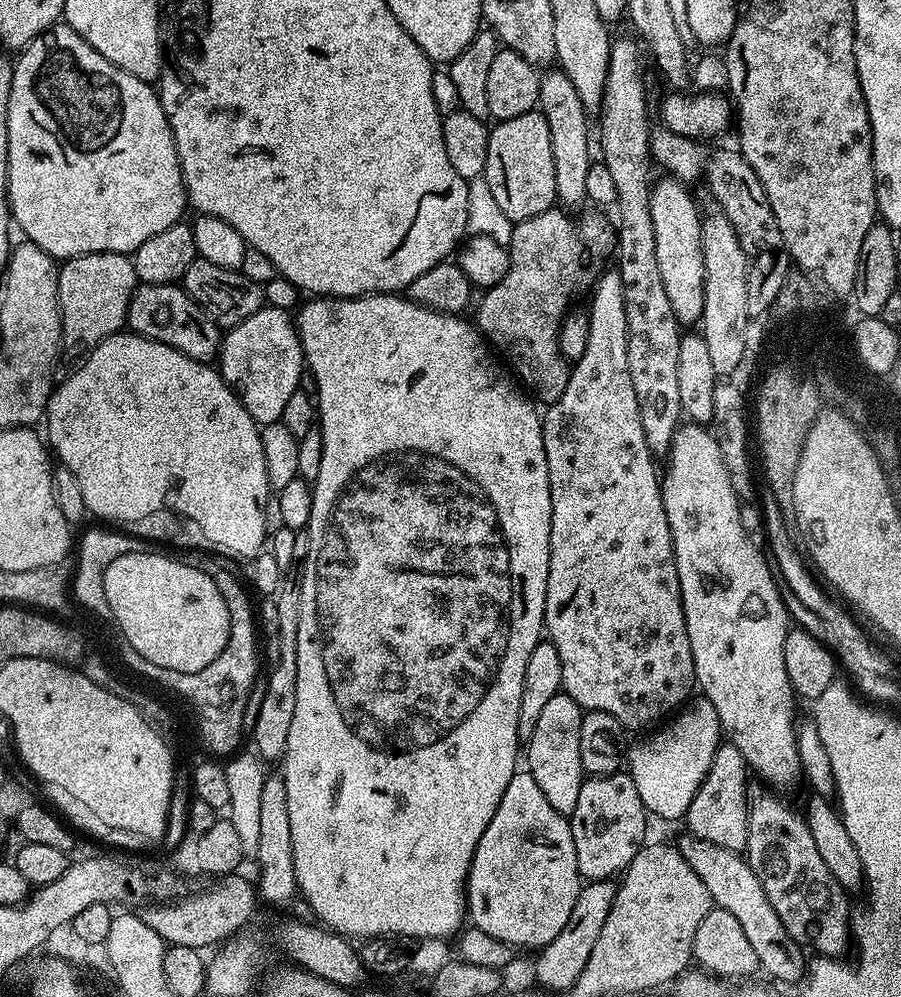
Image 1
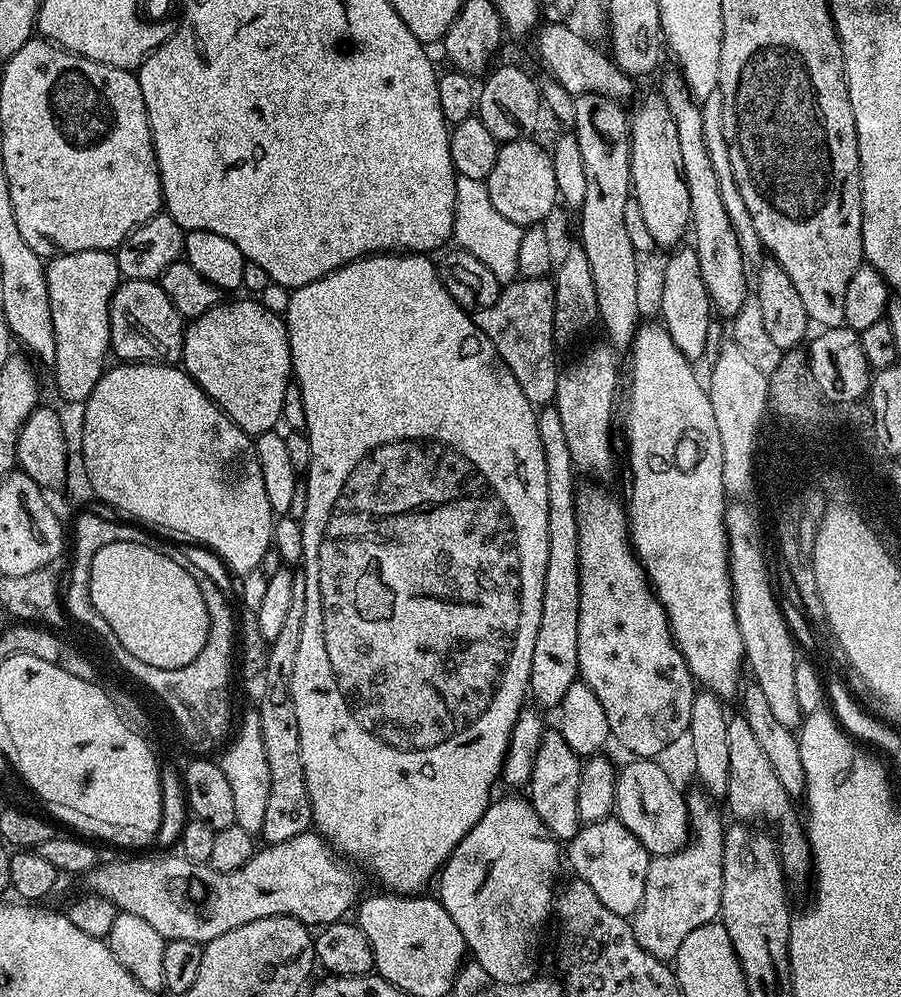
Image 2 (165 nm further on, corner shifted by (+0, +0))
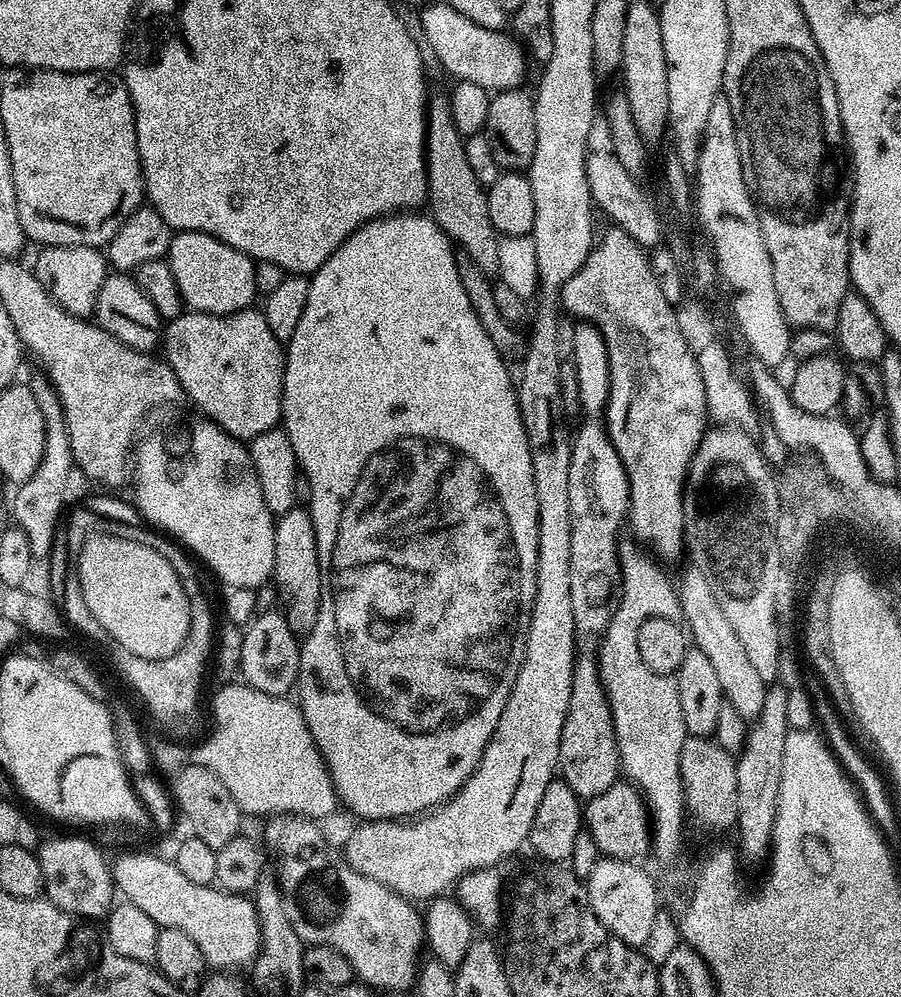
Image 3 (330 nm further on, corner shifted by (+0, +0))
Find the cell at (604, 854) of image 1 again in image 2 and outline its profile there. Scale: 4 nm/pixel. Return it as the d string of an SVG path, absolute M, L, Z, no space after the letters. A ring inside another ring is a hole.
M615 818L583 825L576 837L566 844L567 867L569 864L576 871L573 873L584 880L594 894L598 894L606 910L614 910L614 914L625 918L635 916L640 909L649 859L646 846L642 846L638 838L634 838L634 834L630 834L630 830Z

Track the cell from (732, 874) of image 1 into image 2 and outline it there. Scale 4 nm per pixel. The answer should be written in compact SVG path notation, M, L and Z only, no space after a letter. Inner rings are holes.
M632 758L629 759L629 764L625 768L621 767L616 774L616 807L614 809L615 819L618 819L622 822L622 826L626 826L626 830L630 830L630 834L634 834L634 838L638 838L638 842L642 846L646 846L649 857L654 856L669 856L674 854L678 850L688 847L688 842L690 839L690 821L688 818L688 801L686 799L685 793L682 791L680 793L680 788L675 784L674 781L668 777L668 772L663 768L659 763L661 762L656 758Z

